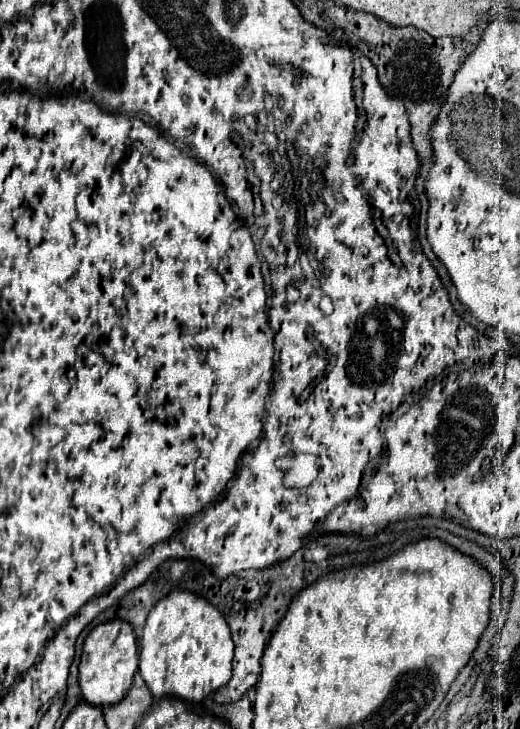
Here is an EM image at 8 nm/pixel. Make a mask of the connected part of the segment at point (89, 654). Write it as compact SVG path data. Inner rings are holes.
M110 620L96 626L84 642L84 652L80 660L78 684L84 702L98 708L120 702L128 694L136 670L138 670L138 642L134 628L124 620Z

